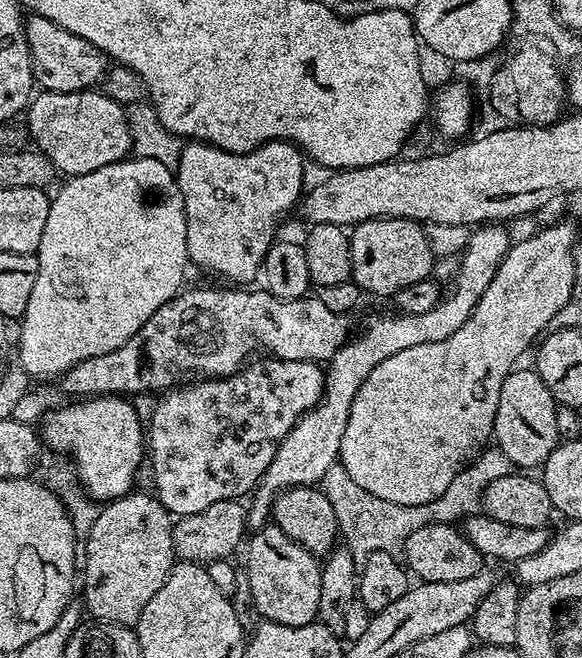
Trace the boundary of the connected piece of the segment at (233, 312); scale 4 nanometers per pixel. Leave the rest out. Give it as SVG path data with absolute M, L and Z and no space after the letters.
M220 286L224 288L192 288L182 290L180 293L173 297L172 300L166 303L154 314L150 315L149 320L141 326L137 333L124 345L119 346L116 350L110 353L100 354L97 357L86 358L84 361L78 361L74 367L65 372L64 375L59 377L58 383L62 391L68 395L68 398L87 398L89 396L123 396L125 398L136 398L139 392L150 392L158 390L157 392L167 391L169 388L177 385L183 374L194 374L202 378L223 378L226 376L233 376L235 372L243 369L246 361L253 355L251 354L255 348L261 348L261 353L267 354L269 357L278 360L314 360L317 362L328 362L334 353L339 348L347 343L350 339L350 332L348 332L347 315L340 315L338 313L331 313L329 307L322 306L322 302L316 300L315 295L309 294L303 296L301 300L283 300L274 294L270 294L266 290L259 290L260 292L248 292L252 290L245 290L240 286Z

